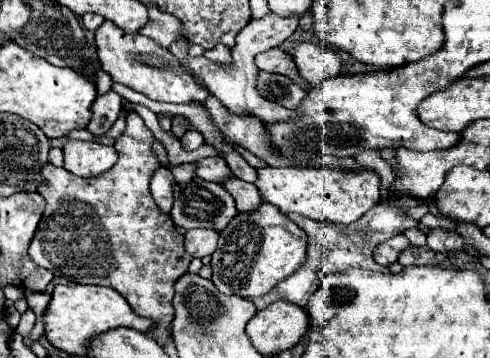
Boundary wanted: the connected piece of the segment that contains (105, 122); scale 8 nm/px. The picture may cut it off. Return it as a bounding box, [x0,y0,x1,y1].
[88,90,122,134]

